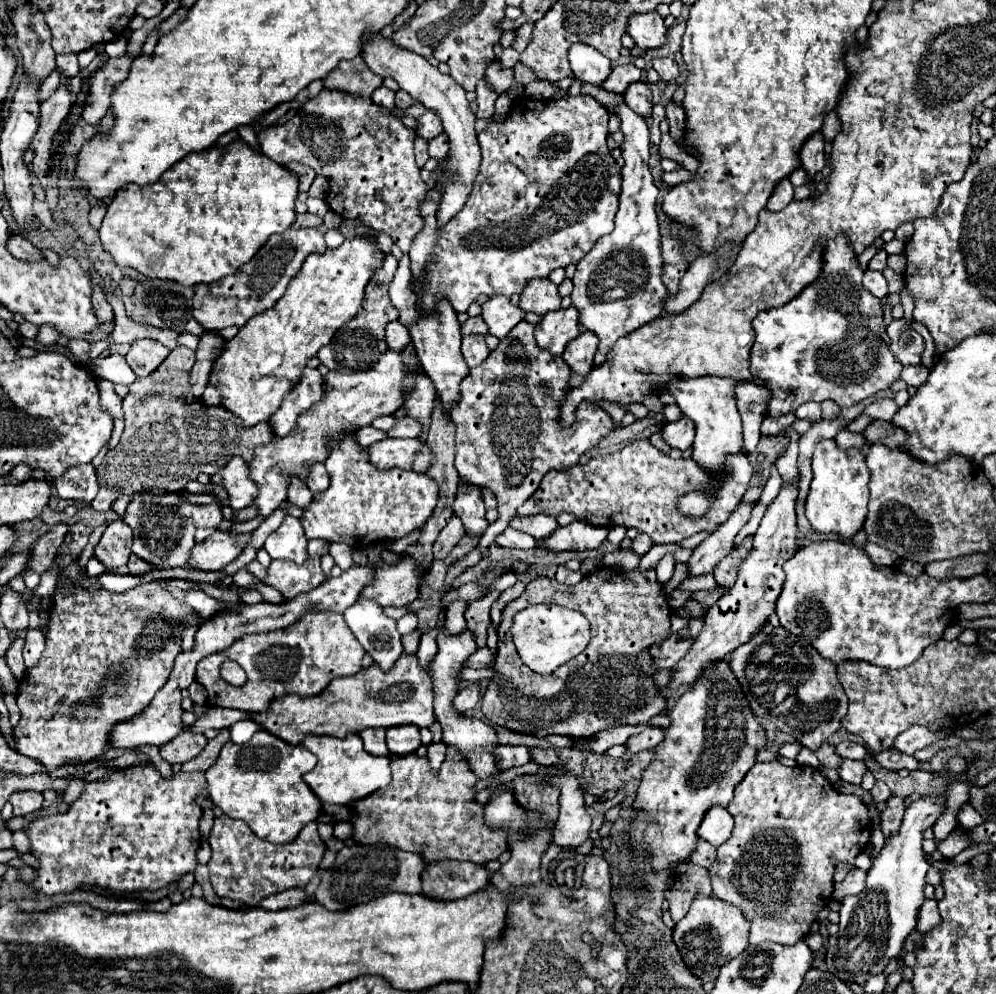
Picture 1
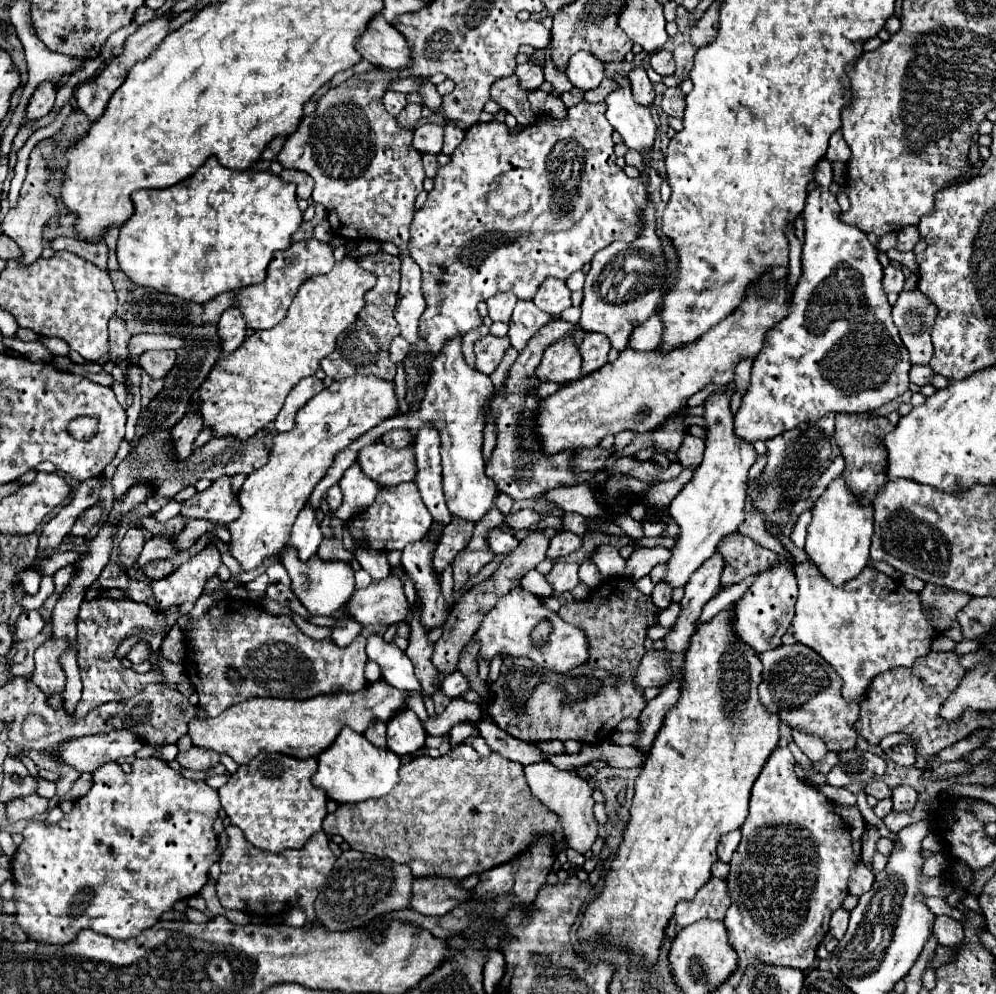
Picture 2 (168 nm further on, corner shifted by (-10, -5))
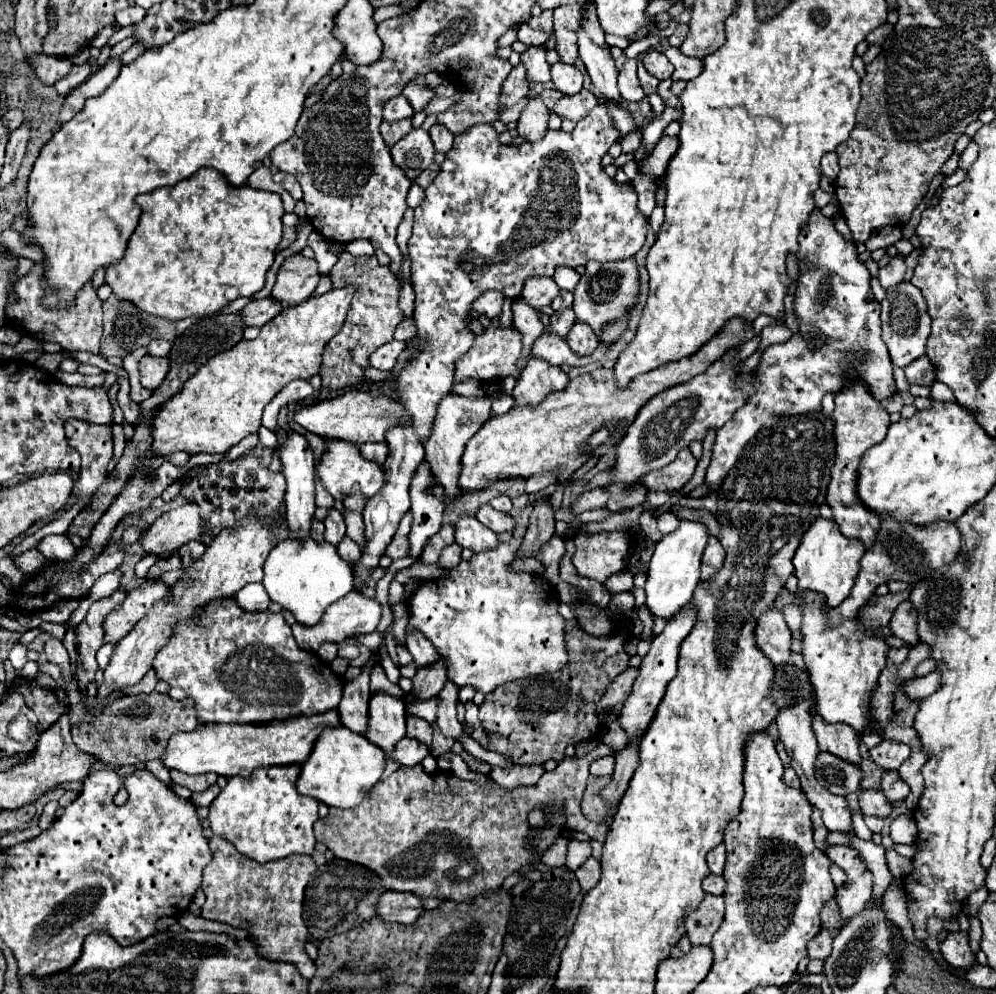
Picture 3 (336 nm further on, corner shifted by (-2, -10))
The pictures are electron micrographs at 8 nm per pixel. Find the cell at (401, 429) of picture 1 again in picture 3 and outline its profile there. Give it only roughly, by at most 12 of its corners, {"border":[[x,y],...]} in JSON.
{"border":[[366,442],[360,446],[364,458],[382,464],[388,458],[388,444]]}

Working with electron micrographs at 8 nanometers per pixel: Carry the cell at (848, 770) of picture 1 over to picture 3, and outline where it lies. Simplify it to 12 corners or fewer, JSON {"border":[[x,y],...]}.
{"border":[[862,790],[864,814],[886,818],[892,804],[880,790]]}

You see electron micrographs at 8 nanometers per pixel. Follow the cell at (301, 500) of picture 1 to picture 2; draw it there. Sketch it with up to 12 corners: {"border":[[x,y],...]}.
{"border":[[356,463],[338,484],[344,498],[334,515],[342,521],[364,513],[380,485]]}

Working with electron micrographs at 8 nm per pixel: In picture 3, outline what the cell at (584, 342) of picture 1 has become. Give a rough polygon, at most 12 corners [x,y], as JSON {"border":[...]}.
{"border":[[576,322],[568,346],[580,358],[594,354],[598,336]]}

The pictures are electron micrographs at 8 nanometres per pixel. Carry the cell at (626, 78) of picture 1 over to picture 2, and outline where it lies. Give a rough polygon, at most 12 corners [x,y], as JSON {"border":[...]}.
{"border":[[602,79],[596,89],[584,93],[586,103],[604,103],[616,87],[612,79]]}

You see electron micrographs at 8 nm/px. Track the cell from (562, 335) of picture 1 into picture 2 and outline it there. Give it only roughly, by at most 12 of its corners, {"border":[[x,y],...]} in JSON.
{"border":[[572,337],[544,351],[536,377],[578,381],[580,351]]}

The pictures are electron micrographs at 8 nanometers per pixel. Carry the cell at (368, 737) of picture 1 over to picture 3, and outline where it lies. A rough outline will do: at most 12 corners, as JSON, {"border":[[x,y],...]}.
{"border":[[374,658],[356,680],[346,682],[338,704],[342,724],[356,734],[368,730],[368,674]]}

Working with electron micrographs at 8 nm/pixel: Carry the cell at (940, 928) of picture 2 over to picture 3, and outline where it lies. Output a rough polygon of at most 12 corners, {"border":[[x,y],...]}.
{"border":[[948,932],[940,942],[944,960],[956,968],[970,968],[976,956],[966,932]]}

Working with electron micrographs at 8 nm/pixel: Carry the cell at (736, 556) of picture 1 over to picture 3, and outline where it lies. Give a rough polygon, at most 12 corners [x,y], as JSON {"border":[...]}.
{"border":[[710,536],[702,556],[700,580],[714,578],[726,558],[724,546]]}

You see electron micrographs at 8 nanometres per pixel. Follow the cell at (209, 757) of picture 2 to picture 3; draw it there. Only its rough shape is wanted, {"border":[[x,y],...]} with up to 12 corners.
{"border":[[170,770],[172,782],[202,792],[218,780],[218,774],[188,776]]}

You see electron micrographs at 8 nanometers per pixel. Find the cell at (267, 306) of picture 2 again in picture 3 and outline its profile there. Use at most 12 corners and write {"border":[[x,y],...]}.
{"border":[[314,258],[284,260],[270,298],[296,306],[320,280]]}

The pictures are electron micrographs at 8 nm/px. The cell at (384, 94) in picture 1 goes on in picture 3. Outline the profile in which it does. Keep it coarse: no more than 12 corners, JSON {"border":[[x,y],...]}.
{"border":[[400,94],[390,98],[382,116],[388,122],[414,116],[414,108]]}

